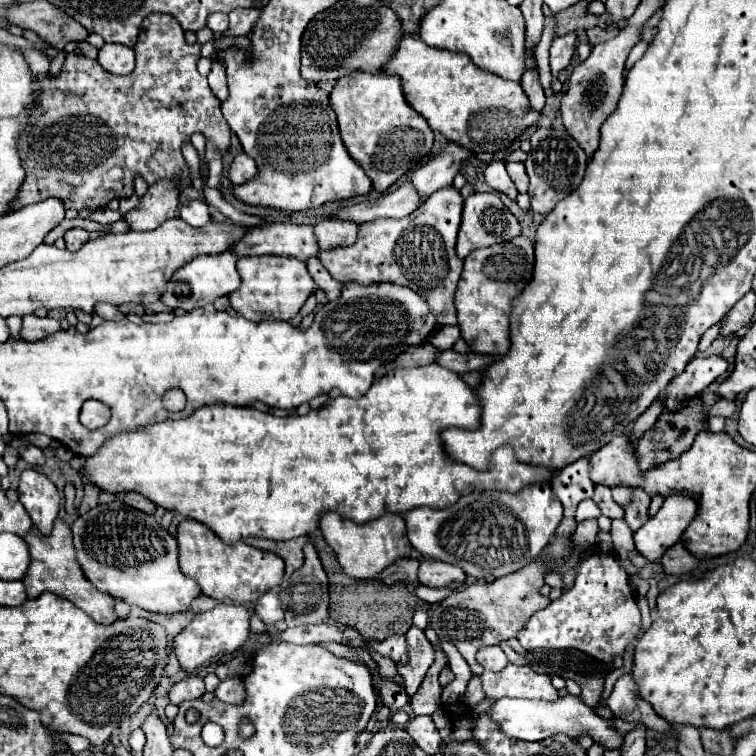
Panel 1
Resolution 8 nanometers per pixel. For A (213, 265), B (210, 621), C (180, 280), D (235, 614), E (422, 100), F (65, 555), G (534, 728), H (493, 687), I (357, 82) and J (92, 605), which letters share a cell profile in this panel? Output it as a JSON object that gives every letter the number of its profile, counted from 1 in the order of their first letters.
{"A":1,"B":2,"C":1,"D":2,"E":3,"F":4,"G":5,"H":6,"I":7,"J":4}

